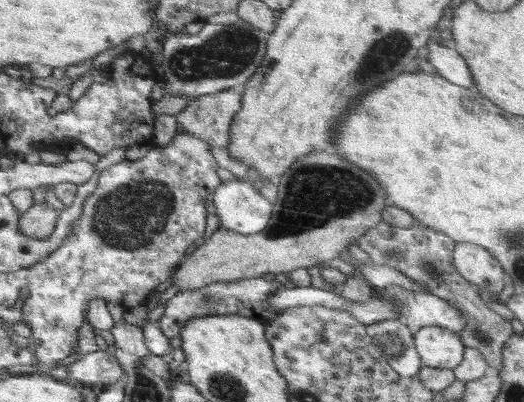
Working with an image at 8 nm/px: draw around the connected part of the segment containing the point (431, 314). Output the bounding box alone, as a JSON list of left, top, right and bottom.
[373,286,464,334]

